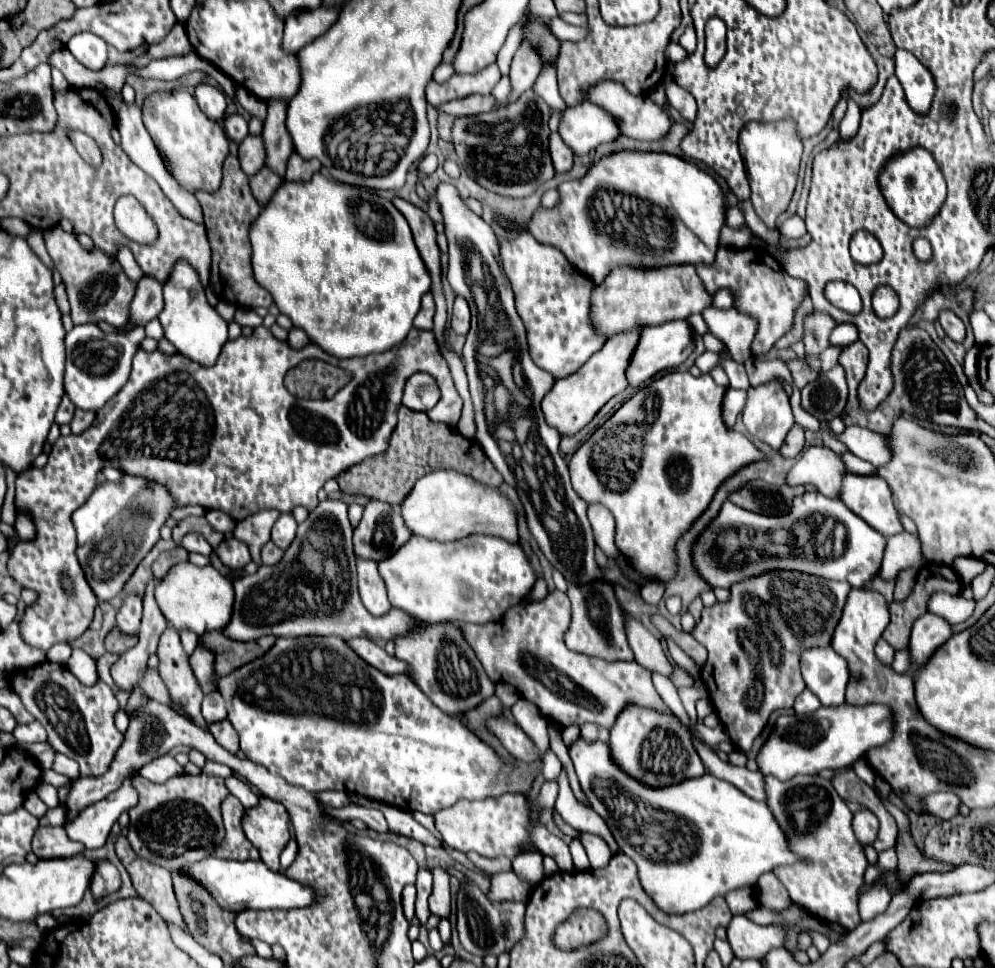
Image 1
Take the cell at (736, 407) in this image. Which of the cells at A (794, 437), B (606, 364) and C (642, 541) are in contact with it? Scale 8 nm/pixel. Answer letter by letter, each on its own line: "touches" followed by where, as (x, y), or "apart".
A: apart
B: apart
C: touches (721, 412)

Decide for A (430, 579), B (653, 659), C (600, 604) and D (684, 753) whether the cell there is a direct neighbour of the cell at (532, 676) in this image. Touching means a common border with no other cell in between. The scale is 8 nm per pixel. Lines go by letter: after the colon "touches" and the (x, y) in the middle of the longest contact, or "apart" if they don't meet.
A: touches (489, 621)
B: touches (642, 665)
C: touches (584, 653)
D: touches (637, 705)

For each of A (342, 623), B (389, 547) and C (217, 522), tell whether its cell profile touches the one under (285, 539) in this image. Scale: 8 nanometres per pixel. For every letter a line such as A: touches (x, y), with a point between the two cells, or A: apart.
A: touches (293, 538)
B: apart
C: apart

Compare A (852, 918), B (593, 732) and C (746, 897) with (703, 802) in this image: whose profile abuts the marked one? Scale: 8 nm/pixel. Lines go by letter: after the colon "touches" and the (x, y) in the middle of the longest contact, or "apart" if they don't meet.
A: touches (786, 840)
B: touches (593, 740)
C: touches (738, 888)

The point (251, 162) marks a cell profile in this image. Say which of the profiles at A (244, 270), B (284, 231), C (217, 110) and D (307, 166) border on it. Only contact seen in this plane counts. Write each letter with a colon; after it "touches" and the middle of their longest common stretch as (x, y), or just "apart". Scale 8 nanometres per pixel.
A: touches (241, 166)
B: apart
C: apart
D: apart

